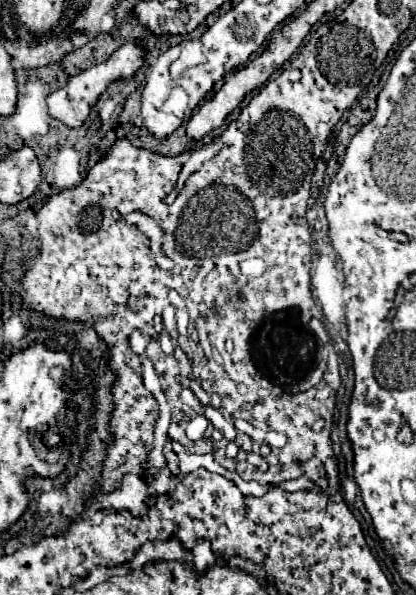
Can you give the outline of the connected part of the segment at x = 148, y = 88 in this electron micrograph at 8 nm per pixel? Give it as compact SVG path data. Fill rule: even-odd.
M179 46L169 48L167 52L163 52L153 68L153 72L147 76L147 82L143 86L143 104L141 104L141 116L145 126L157 136L157 138L165 138L169 136L173 130L177 130L177 120L173 120L173 114L165 112L165 102L171 96L173 90L173 80L171 80L171 72L169 66L181 56Z

